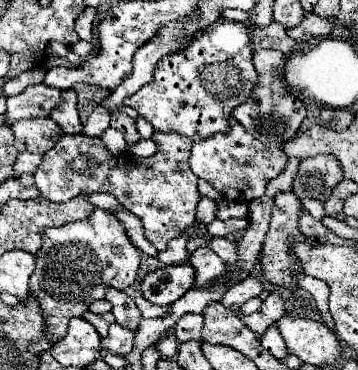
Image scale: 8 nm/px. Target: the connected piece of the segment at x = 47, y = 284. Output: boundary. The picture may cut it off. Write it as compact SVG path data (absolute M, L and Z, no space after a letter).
M95 208L95 212L85 220L47 228L47 232L43 232L43 248L39 248L35 258L29 294L21 300L37 300L45 314L45 336L31 344L35 354L49 350L57 340L61 340L69 320L73 316L83 316L91 302L103 300L107 288L129 288L135 282L135 272L139 268L139 250L127 238L123 224L111 212L99 208Z

